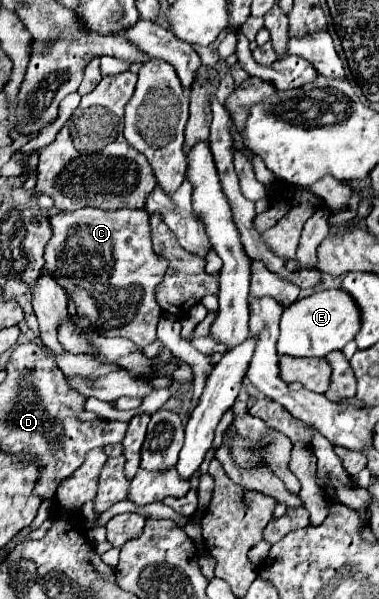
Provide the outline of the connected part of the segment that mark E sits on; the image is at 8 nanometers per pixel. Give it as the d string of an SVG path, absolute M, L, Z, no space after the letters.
M322 290L306 298L296 300L292 306L284 308L280 320L278 354L280 356L314 356L322 358L334 350L342 350L360 330L360 310L352 302L350 294L344 290Z

